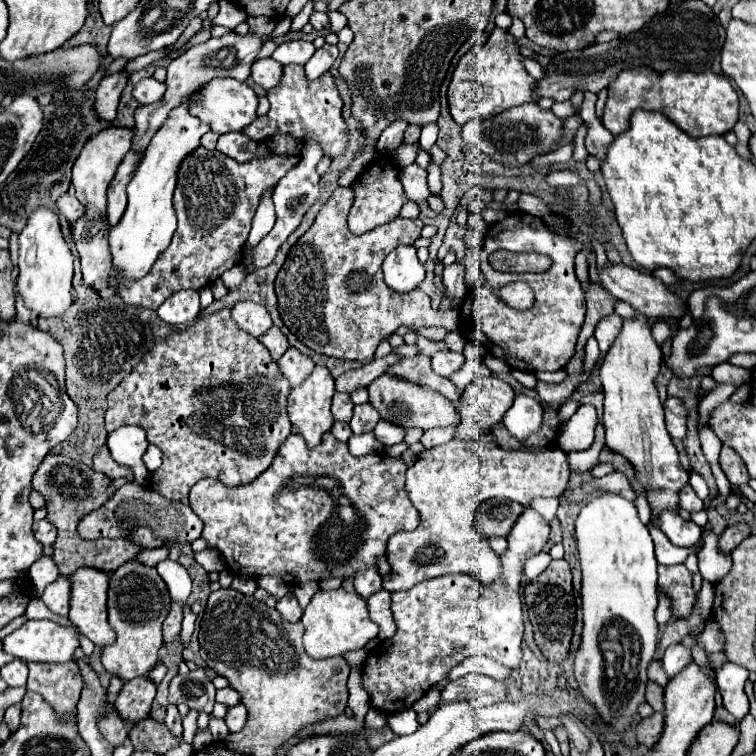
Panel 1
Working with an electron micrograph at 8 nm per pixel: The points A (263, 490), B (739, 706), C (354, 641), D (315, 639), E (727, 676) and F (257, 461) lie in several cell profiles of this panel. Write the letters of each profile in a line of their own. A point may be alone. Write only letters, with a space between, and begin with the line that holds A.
A
B E
C D
F

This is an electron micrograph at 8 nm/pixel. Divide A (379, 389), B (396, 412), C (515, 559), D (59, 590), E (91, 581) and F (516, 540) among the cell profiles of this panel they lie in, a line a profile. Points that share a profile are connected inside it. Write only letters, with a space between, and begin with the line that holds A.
A B
C F
D
E

